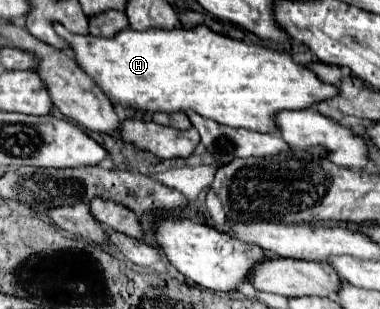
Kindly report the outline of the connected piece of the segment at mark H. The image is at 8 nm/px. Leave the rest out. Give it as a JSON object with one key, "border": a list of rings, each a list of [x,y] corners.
{"border":[[[52,23],[54,31],[68,41],[76,63],[90,75],[116,109],[146,113],[196,111],[198,115],[230,127],[252,131],[276,131],[274,115],[280,109],[306,109],[338,93],[334,85],[322,83],[306,67],[296,65],[290,53],[252,47],[214,33],[206,25],[192,29],[126,29],[114,37],[76,35]]]}

